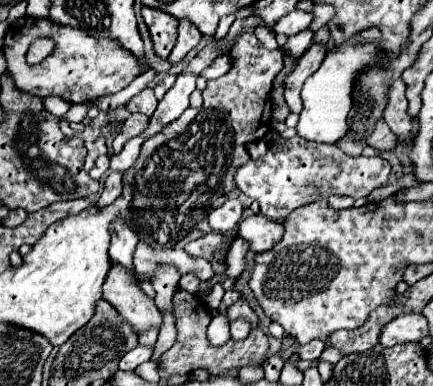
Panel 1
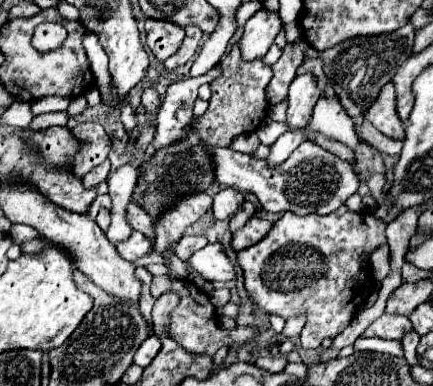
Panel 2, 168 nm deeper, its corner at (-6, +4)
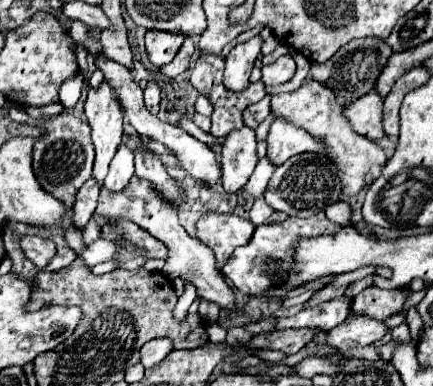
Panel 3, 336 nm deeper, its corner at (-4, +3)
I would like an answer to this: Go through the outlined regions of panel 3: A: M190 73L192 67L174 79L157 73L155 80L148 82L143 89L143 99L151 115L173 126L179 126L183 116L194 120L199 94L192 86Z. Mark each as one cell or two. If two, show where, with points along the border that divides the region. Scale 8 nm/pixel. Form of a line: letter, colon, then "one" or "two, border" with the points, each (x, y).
A: two, border (156, 80), (160, 88), (160, 101), (156, 115)

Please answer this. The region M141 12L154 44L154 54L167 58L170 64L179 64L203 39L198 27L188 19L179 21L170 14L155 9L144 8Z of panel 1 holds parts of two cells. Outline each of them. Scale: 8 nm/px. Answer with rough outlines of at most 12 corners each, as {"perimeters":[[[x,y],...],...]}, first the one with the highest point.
{"perimeters":[[[142,9],[154,54],[168,58],[179,20],[161,10]],[[188,19],[180,20],[177,42],[168,55],[179,64],[198,47],[203,35]]]}

